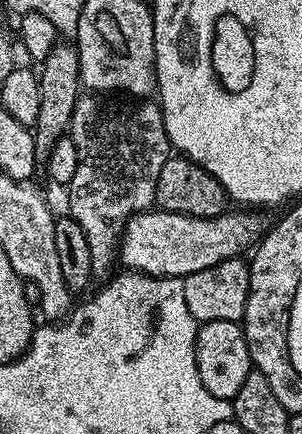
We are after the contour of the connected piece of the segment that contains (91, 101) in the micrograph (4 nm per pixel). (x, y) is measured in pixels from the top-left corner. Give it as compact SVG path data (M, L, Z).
M81 94L68 129L77 147L79 166L75 166L75 178L67 185L67 212L87 234L91 266L97 278L108 277L114 271L113 263L116 265L119 260L121 234L130 216L154 207L159 170L171 158L160 103L145 102L142 108L134 110L133 116L115 117L112 128L109 108L101 100L104 99L97 94Z

